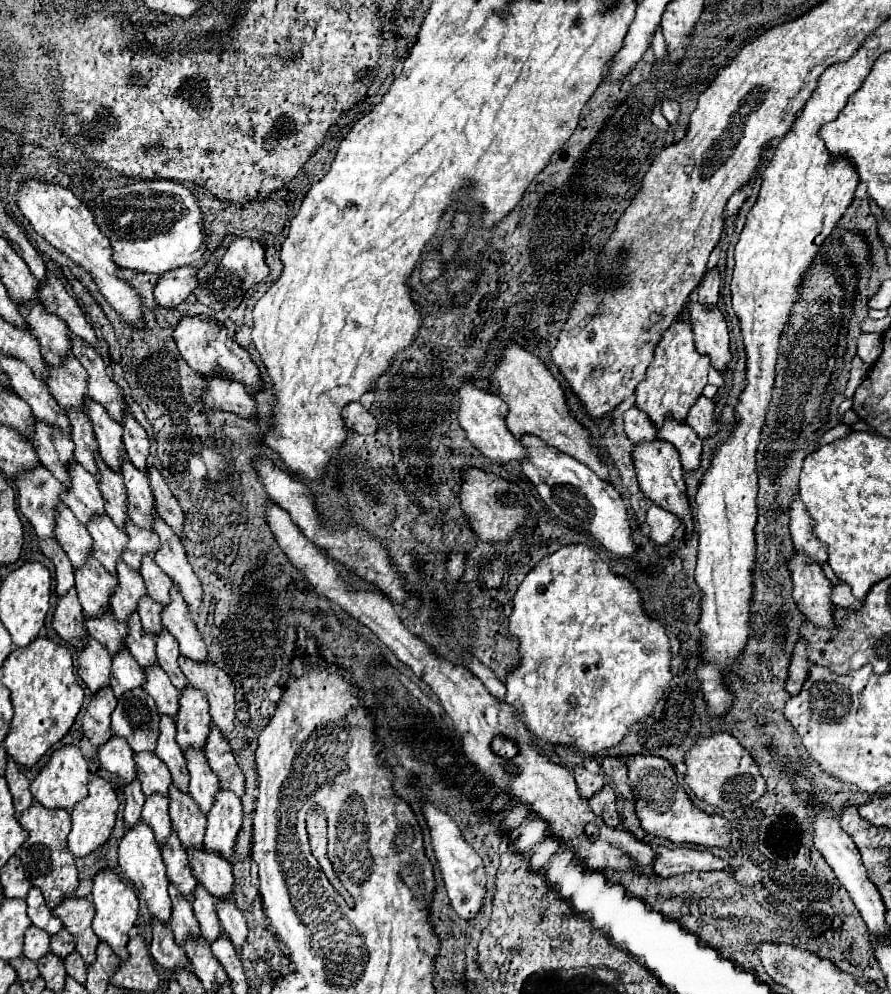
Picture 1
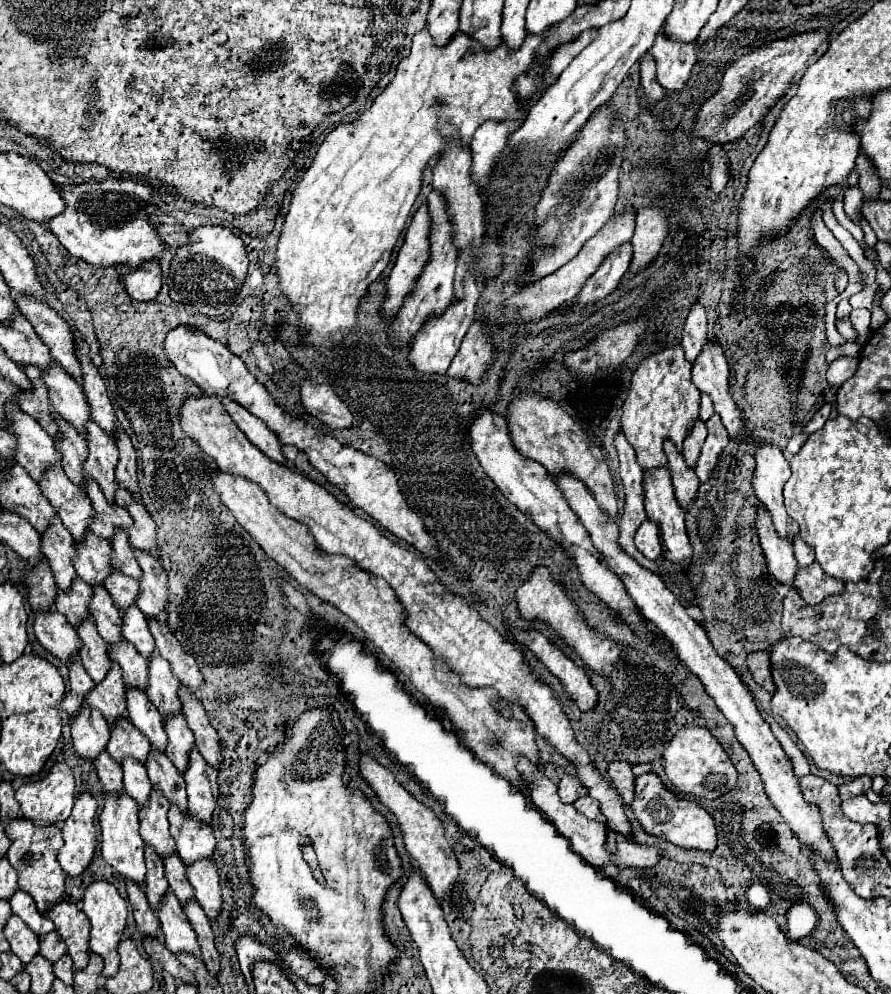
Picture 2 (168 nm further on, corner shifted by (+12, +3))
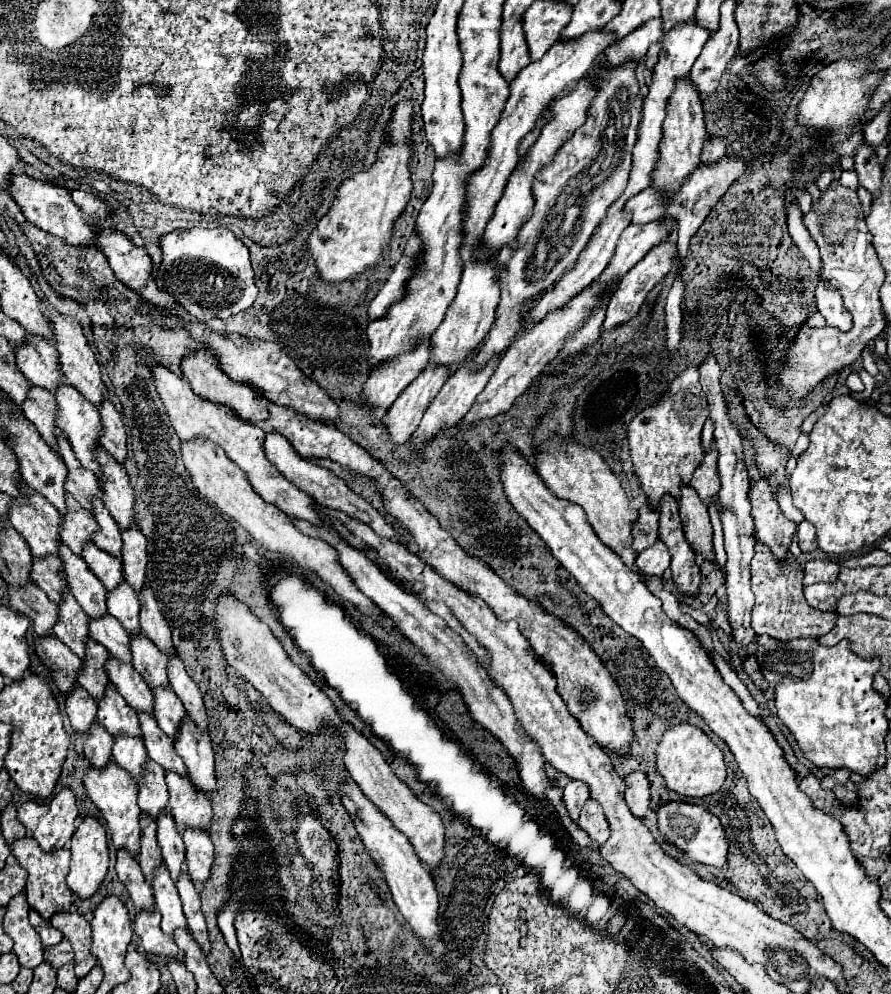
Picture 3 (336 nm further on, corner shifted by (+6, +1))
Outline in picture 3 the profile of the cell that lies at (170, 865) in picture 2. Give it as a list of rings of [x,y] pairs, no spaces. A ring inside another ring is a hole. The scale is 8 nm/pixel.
[[[163,811],[157,819],[157,841],[163,851],[163,861],[171,873],[171,879],[177,881],[179,875],[185,871],[185,845],[169,811]]]

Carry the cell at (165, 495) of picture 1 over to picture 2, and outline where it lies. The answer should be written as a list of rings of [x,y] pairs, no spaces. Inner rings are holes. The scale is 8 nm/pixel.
[[[117,427],[115,431],[115,443],[119,449],[119,461],[117,461],[117,481],[125,485],[129,491],[133,491],[135,497],[139,497],[139,483],[137,483],[137,461],[135,461],[135,449],[131,445],[129,435]]]

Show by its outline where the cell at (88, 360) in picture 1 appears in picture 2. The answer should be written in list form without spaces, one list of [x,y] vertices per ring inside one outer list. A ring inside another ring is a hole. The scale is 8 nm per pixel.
[[[11,293],[13,301],[17,303],[21,315],[33,325],[39,339],[49,347],[51,357],[61,363],[61,367],[73,377],[81,379],[81,371],[77,371],[77,357],[73,345],[73,333],[65,319],[61,319],[47,303],[41,303],[37,297]]]

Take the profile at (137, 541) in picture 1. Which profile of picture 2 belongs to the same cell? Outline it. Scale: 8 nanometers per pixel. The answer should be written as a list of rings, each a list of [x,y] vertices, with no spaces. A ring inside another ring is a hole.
[[[85,477],[85,493],[91,499],[91,505],[95,509],[95,517],[89,523],[89,529],[95,535],[101,535],[105,539],[113,537],[113,529],[115,527],[129,527],[129,523],[133,523],[129,519],[129,513],[125,509],[121,509],[119,505],[113,505],[105,499],[101,487],[97,487],[97,483],[93,483],[89,477]]]

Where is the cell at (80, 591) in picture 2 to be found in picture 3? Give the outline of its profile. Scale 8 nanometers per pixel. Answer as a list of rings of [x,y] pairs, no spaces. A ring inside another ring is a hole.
[[[45,557],[45,559],[33,559],[31,579],[51,597],[51,601],[59,603],[63,591],[67,589],[67,583],[63,581],[63,563],[59,557]]]

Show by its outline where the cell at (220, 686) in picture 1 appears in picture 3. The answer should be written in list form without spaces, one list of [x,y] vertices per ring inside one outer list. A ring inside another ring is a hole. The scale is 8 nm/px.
[[[145,587],[143,593],[139,593],[139,603],[141,603],[141,615],[139,615],[141,617],[141,633],[145,637],[149,637],[159,647],[161,653],[165,653],[165,655],[175,653],[169,625],[167,625],[163,613],[159,611],[159,605],[149,587]]]

